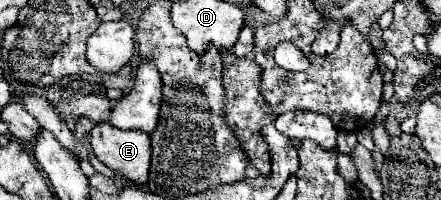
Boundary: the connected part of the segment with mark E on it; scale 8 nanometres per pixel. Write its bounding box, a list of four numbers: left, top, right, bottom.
[91,124,151,184]

